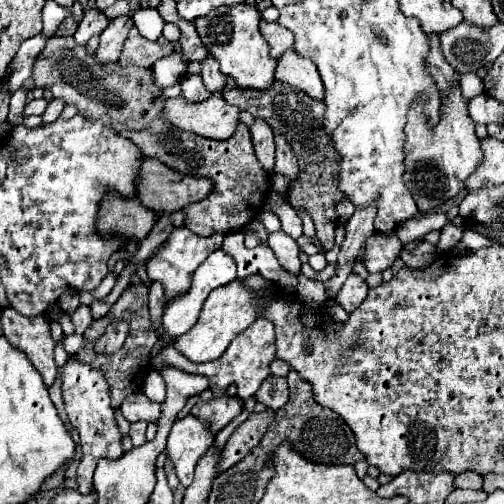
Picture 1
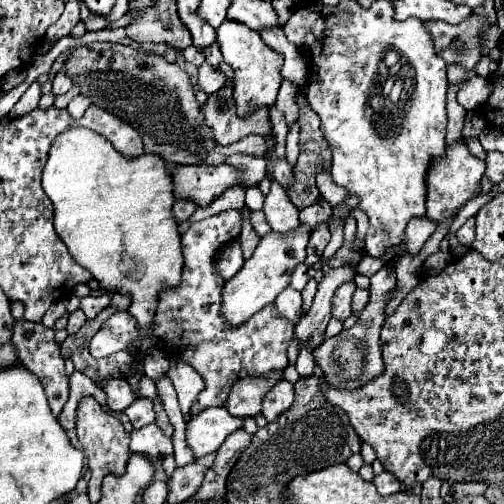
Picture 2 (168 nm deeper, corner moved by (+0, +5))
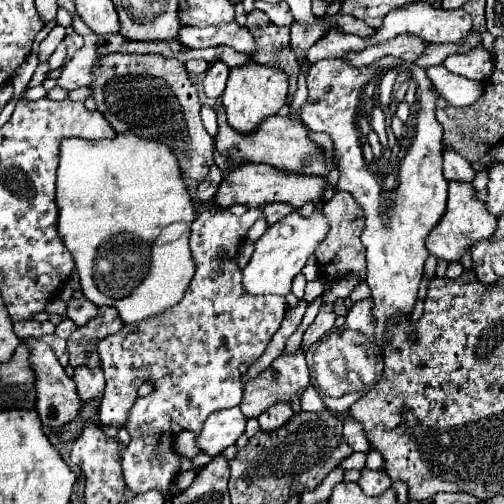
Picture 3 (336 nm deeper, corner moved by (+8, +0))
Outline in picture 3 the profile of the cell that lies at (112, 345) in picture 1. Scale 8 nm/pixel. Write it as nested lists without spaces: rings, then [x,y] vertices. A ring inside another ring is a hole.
[[[250,208],[242,216],[234,216],[228,210],[202,212],[192,222],[192,232],[190,232],[190,250],[196,264],[196,274],[180,304],[174,304],[172,308],[164,310],[160,316],[152,320],[124,325],[124,336],[120,330],[118,334],[110,334],[96,344],[96,352],[99,354],[106,382],[104,398],[100,402],[100,422],[106,426],[122,428],[128,416],[124,428],[132,436],[132,442],[124,450],[121,463],[126,486],[134,494],[160,490],[166,500],[172,496],[168,486],[180,470],[180,456],[172,452],[170,442],[174,439],[174,432],[170,430],[168,422],[174,420],[180,424],[180,428],[196,432],[212,412],[238,406],[243,394],[238,367],[240,364],[248,364],[248,366],[254,364],[262,356],[274,332],[280,328],[280,322],[286,312],[286,300],[282,296],[248,298],[244,296],[244,290],[240,290],[242,272],[236,264],[236,254],[240,242],[246,238],[246,232],[252,228],[258,216],[260,216],[258,208],[256,210]],[[142,382],[154,384],[154,392],[146,398],[136,396],[136,390],[140,388]]]

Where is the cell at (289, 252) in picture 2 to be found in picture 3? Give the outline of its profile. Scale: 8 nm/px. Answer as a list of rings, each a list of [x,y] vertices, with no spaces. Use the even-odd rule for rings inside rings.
[[[292,212],[284,220],[268,226],[264,236],[256,240],[256,250],[242,270],[242,288],[248,296],[258,294],[290,294],[292,278],[304,268],[308,256],[316,250],[316,244],[326,236],[328,220],[324,220],[322,212],[314,212],[310,218],[302,218]]]

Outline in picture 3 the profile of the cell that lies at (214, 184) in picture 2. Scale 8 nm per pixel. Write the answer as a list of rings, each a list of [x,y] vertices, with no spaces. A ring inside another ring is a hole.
[[[244,164],[244,166],[238,166],[236,170],[228,172],[222,178],[214,200],[218,206],[224,206],[224,208],[228,208],[232,204],[244,204],[248,208],[258,208],[260,204],[268,204],[268,202],[288,202],[290,206],[298,208],[304,202],[312,202],[312,204],[320,202],[324,188],[326,188],[326,178],[272,170],[266,164]]]

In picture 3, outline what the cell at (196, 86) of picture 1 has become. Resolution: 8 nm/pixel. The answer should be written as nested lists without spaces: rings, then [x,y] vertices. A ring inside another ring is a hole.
[[[214,62],[206,74],[204,74],[204,82],[202,82],[202,88],[204,88],[204,94],[208,98],[218,98],[224,88],[226,88],[226,80],[228,80],[228,72],[230,68],[224,64],[224,62]]]

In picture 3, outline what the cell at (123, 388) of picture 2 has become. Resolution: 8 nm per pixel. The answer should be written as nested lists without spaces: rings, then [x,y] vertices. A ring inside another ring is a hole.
[[[76,368],[74,382],[82,402],[102,400],[104,394],[104,372],[102,368]]]

